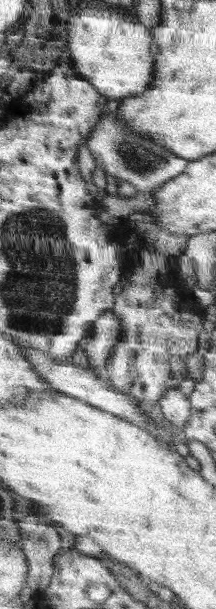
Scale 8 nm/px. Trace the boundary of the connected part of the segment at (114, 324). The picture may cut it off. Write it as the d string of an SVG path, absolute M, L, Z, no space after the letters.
M107 310L95 324L97 332L89 337L89 348L87 354L91 358L91 364L98 366L100 370L107 368L108 362L114 353L115 347L122 339L122 320L112 311Z

